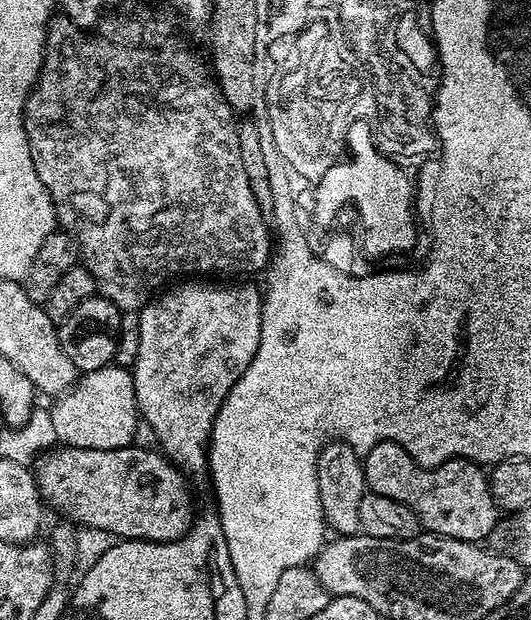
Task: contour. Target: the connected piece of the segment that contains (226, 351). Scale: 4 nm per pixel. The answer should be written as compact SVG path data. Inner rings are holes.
M203 281L180 282L175 285L180 287L156 294L139 312L141 346L137 349L137 361L133 368L135 406L142 422L151 426L151 431L159 442L158 450L192 480L208 478L207 442L210 439L212 442L225 397L229 397L241 373L249 369L253 353L257 353L263 312L263 297L260 288L251 284L254 282L231 283L228 287L222 287L219 283L199 282Z

